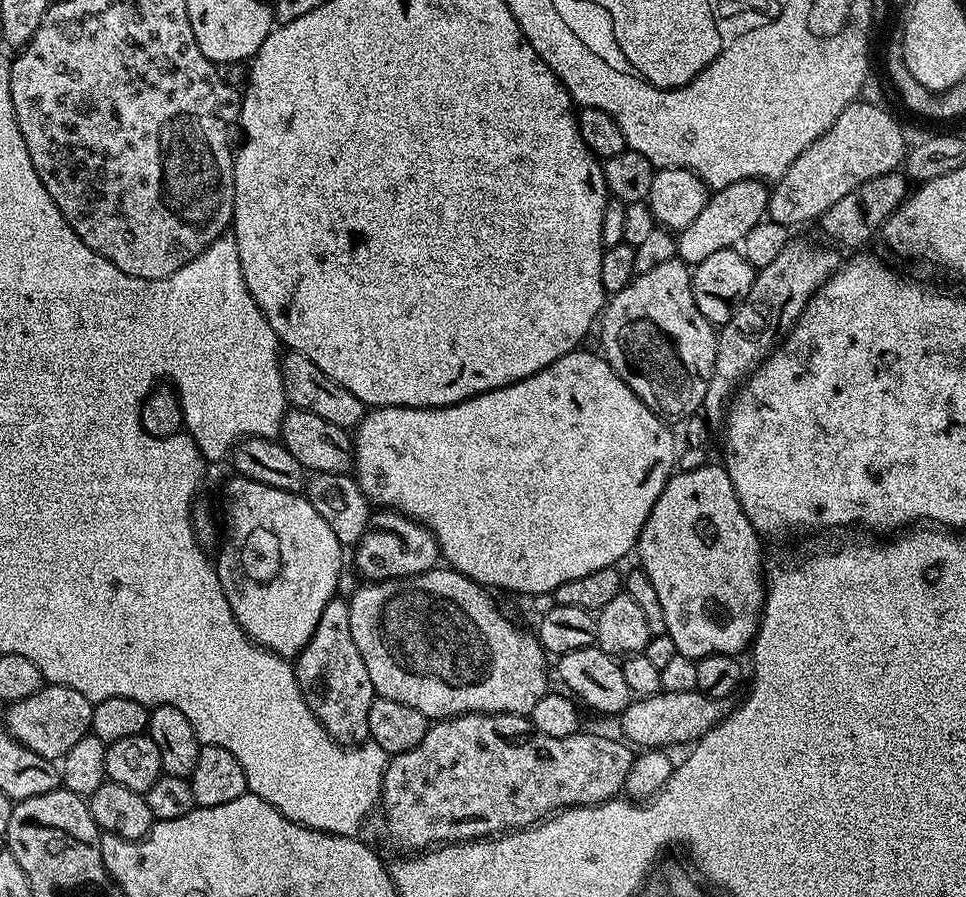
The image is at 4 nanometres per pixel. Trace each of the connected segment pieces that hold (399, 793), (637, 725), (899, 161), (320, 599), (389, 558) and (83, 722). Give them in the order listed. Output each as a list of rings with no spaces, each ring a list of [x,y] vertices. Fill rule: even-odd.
[[[468,712],[465,716],[452,716],[448,720],[437,720],[429,727],[426,738],[422,738],[422,742],[418,742],[418,746],[414,746],[414,750],[406,750],[400,752],[398,755],[391,757],[388,761],[388,769],[384,771],[384,781],[380,784],[380,804],[383,807],[388,807],[388,832],[392,835],[392,840],[400,848],[412,848],[408,850],[428,850],[433,846],[443,846],[446,844],[455,844],[457,842],[467,842],[469,840],[483,840],[485,838],[495,837],[497,834],[503,834],[521,828],[531,828],[545,820],[550,816],[556,815],[558,812],[563,812],[565,808],[586,808],[594,804],[601,804],[607,800],[619,797],[624,792],[624,783],[630,774],[630,766],[634,759],[634,752],[631,747],[623,739],[611,740],[608,736],[595,736],[592,732],[581,730],[574,736],[567,736],[566,738],[550,738],[550,734],[542,734],[536,729],[531,719],[528,716],[511,716],[509,712]]]
[[[665,692],[655,696],[633,699],[625,712],[620,713],[618,723],[624,733],[623,739],[640,750],[668,750],[671,744],[691,745],[703,740],[711,728],[715,728],[730,711],[722,700],[703,696],[700,692]]]
[[[857,98],[850,106],[846,106],[846,110],[842,110],[842,114],[834,118],[830,130],[826,130],[817,140],[810,142],[810,146],[806,146],[806,150],[802,150],[802,154],[798,154],[798,158],[790,162],[786,174],[782,174],[782,178],[771,185],[767,219],[785,226],[808,224],[811,220],[812,223],[819,221],[821,214],[830,210],[830,206],[834,206],[838,198],[846,198],[846,194],[850,194],[870,178],[885,176],[903,165],[906,143],[904,144],[904,132],[900,129],[899,122],[886,109],[864,99]]]
[[[239,474],[233,475],[233,477],[233,480],[224,488],[222,539],[219,541],[218,551],[215,553],[217,556],[214,556],[216,573],[222,582],[226,602],[230,602],[230,610],[244,633],[261,648],[269,648],[271,652],[277,652],[279,656],[285,658],[295,658],[310,642],[310,638],[318,626],[318,618],[322,618],[322,610],[326,610],[326,602],[330,602],[337,595],[336,587],[338,586],[339,572],[346,567],[346,560],[344,560],[345,549],[338,542],[338,538],[334,538],[334,530],[330,530],[330,522],[326,522],[326,518],[322,518],[322,514],[318,514],[318,510],[314,510],[314,506],[308,501],[307,495],[278,490],[270,487],[269,484],[254,482],[250,478]]]
[[[376,510],[371,513],[370,524],[371,527],[354,548],[354,568],[365,581],[403,580],[405,576],[429,572],[441,563],[440,547],[434,534],[409,516],[391,510]]]
[[[48,684],[30,694],[30,698],[11,701],[5,707],[8,709],[4,712],[2,724],[19,744],[34,750],[34,754],[42,754],[42,758],[60,762],[70,750],[70,746],[74,746],[74,742],[89,735],[93,707],[93,701],[78,694],[78,690],[61,684]]]

